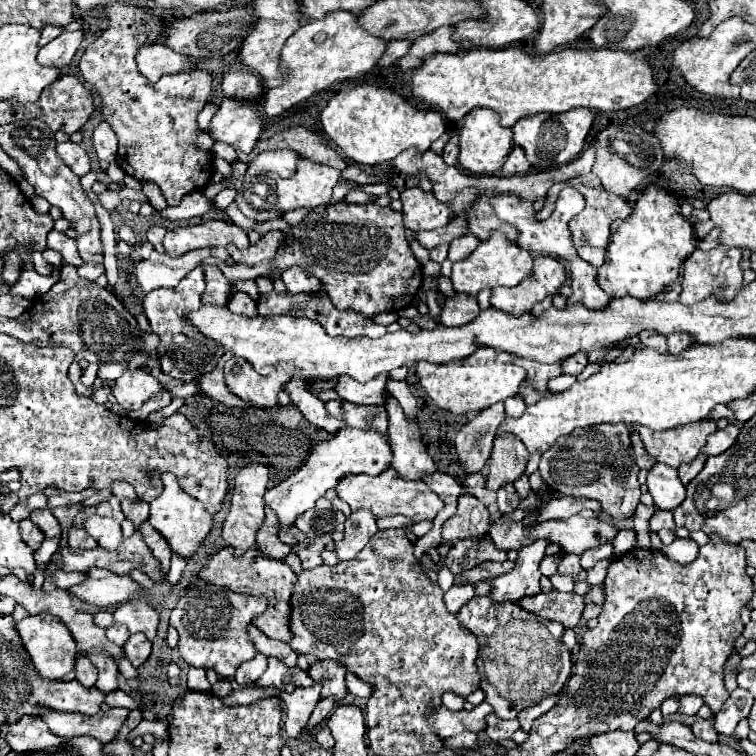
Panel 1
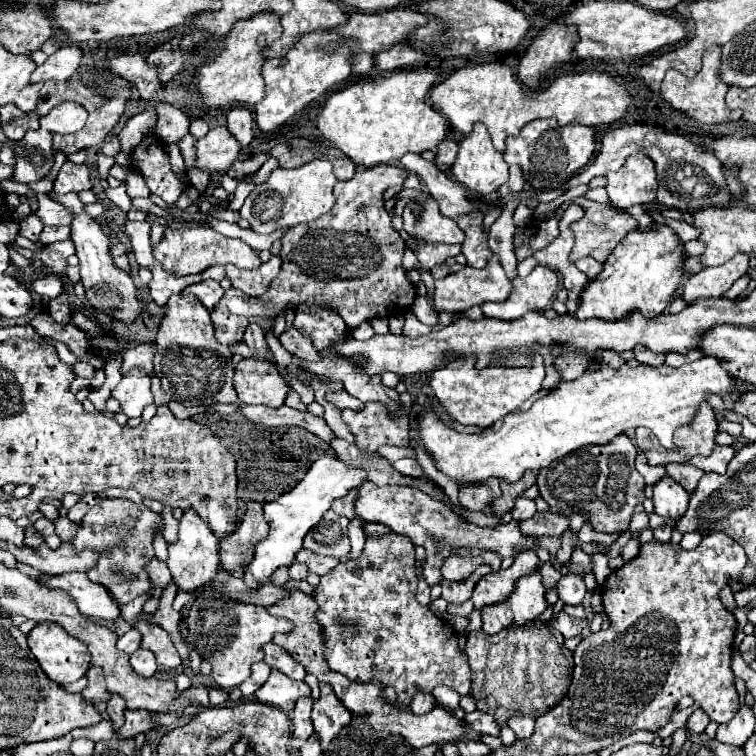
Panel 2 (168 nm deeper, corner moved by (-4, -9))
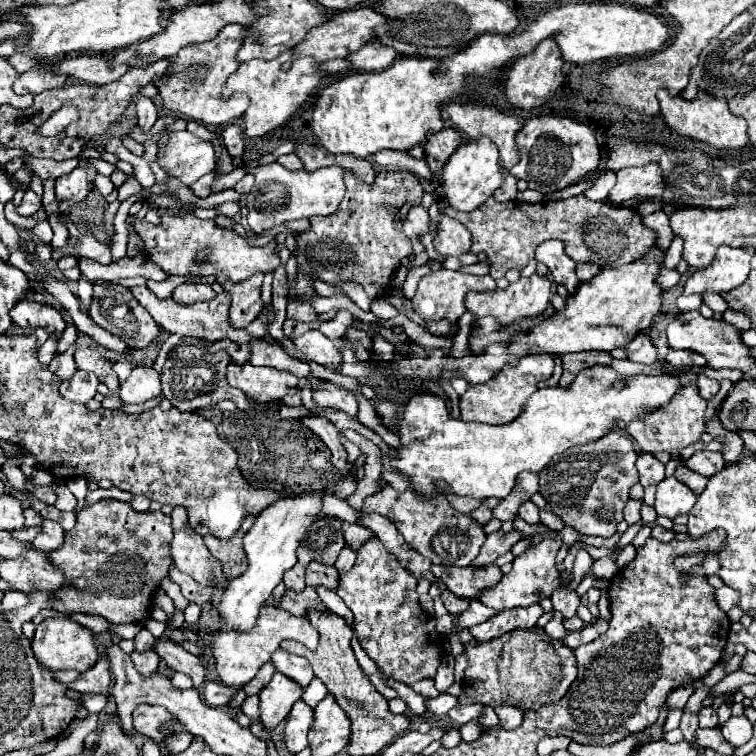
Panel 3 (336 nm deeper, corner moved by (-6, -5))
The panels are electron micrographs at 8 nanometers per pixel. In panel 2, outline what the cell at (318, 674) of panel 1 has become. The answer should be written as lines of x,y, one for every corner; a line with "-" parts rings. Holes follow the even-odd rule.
321,683
321,697
313,705
313,727
319,733
323,749
327,749
329,741
339,735
339,731
351,723
353,713
337,699
331,685

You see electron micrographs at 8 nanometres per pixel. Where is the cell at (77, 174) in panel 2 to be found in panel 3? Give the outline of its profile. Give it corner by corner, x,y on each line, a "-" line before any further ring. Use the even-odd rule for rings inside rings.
75,169
69,175
63,175
55,183
55,195
57,203
69,201
71,205
79,205
89,193
89,181
87,181
87,171
85,169

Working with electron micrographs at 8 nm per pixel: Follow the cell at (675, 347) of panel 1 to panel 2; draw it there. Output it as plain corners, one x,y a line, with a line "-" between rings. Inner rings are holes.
691,351
691,353
685,353
685,355
681,355
681,353
667,353
665,363
667,363
667,365
671,365
671,367
679,367
679,365
683,365
683,363
691,361
691,359
693,359
693,357
697,357
697,355
699,355
699,351

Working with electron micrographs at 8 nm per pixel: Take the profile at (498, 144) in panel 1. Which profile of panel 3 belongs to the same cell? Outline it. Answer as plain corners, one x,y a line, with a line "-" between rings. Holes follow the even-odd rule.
481,137
479,141
469,141
469,143
461,145
457,149
457,153
453,153
453,157
449,157
449,161
445,163
441,181
443,181
443,193
445,193
443,197
447,199
447,203
453,209
457,209
457,211
477,209
493,195
493,191
503,181
497,147
491,141
487,141
487,137

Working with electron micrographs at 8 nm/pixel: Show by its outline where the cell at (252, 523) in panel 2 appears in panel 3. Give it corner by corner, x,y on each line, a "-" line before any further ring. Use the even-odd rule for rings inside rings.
247,517
247,521
243,521
238,533
227,541
221,541
213,535
205,535
207,549
211,551
213,557
217,557
221,561
223,573
231,579
239,577
247,569
247,557
245,557
245,551
243,551
242,537
249,531
253,521
255,521
255,517

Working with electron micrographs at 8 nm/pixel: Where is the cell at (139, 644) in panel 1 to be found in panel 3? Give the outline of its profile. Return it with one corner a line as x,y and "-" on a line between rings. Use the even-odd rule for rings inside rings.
153,649
151,651
143,651
143,653
141,651
133,651
129,657
131,657
137,673
141,673
143,677
149,677
149,675
153,675
157,671
159,655

